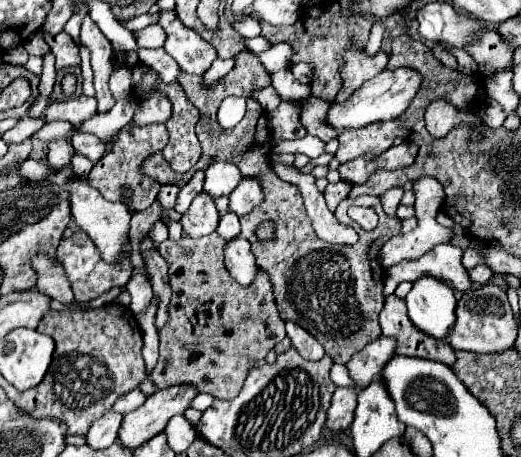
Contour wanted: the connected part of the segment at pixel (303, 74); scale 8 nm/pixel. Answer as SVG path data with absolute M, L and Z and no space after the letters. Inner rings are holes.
M299 62L291 66L291 72L293 73L296 80L303 84L308 84L312 80L312 68L304 62Z

